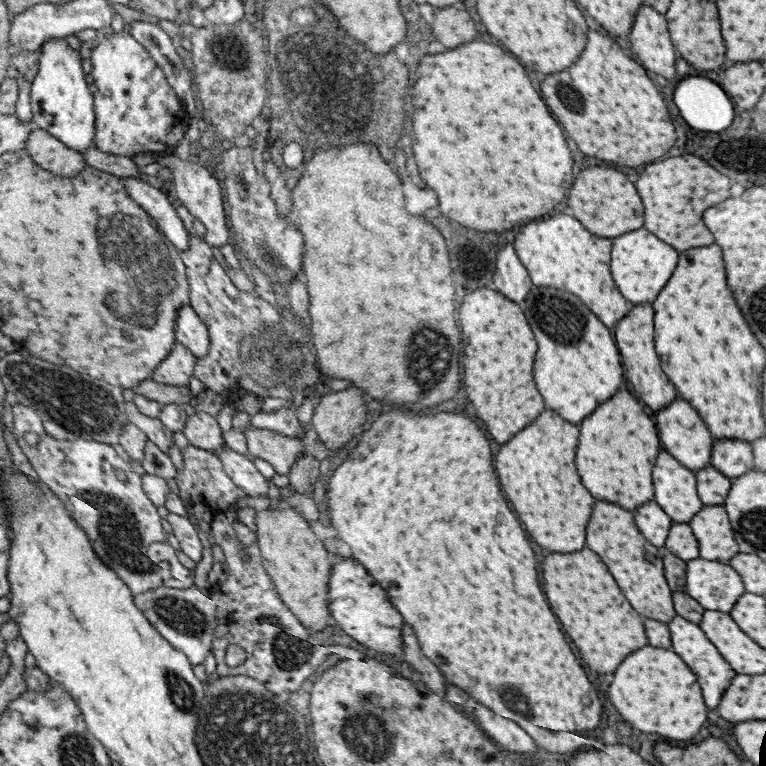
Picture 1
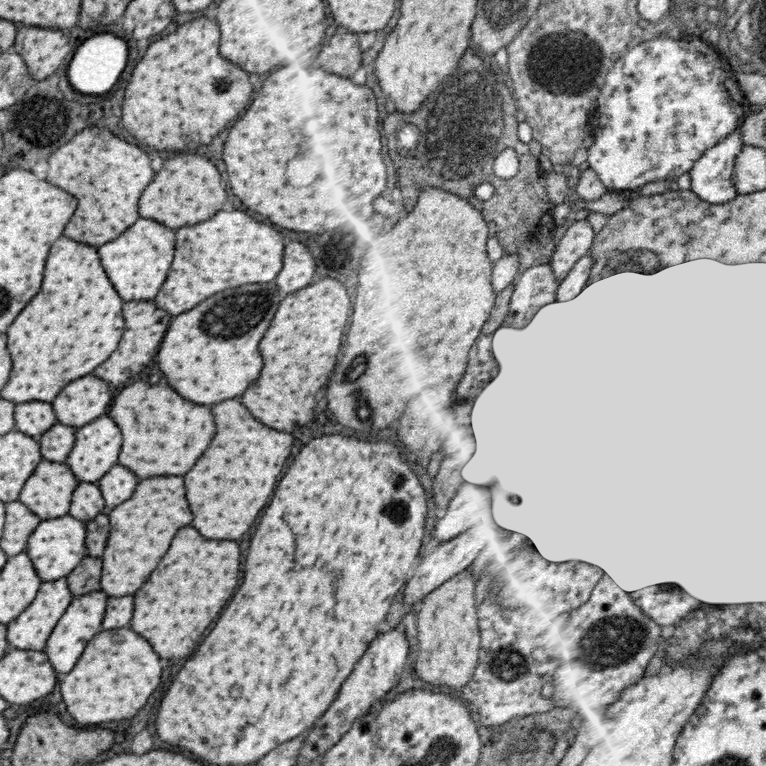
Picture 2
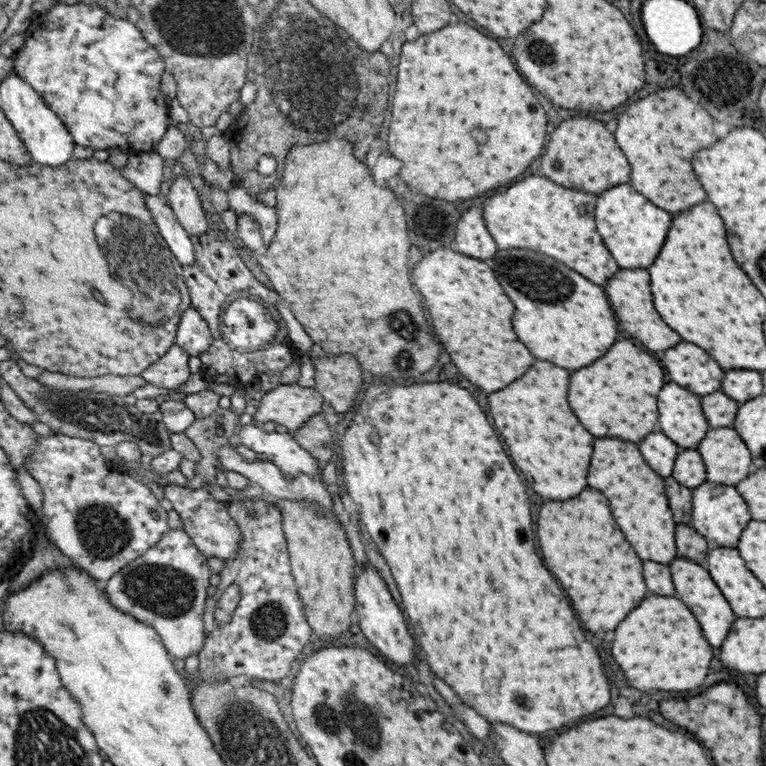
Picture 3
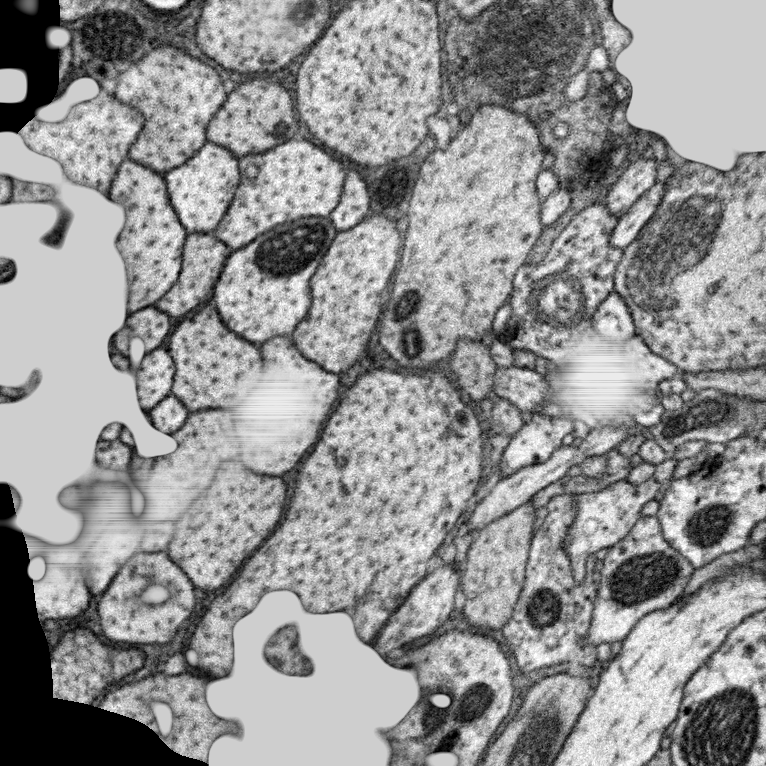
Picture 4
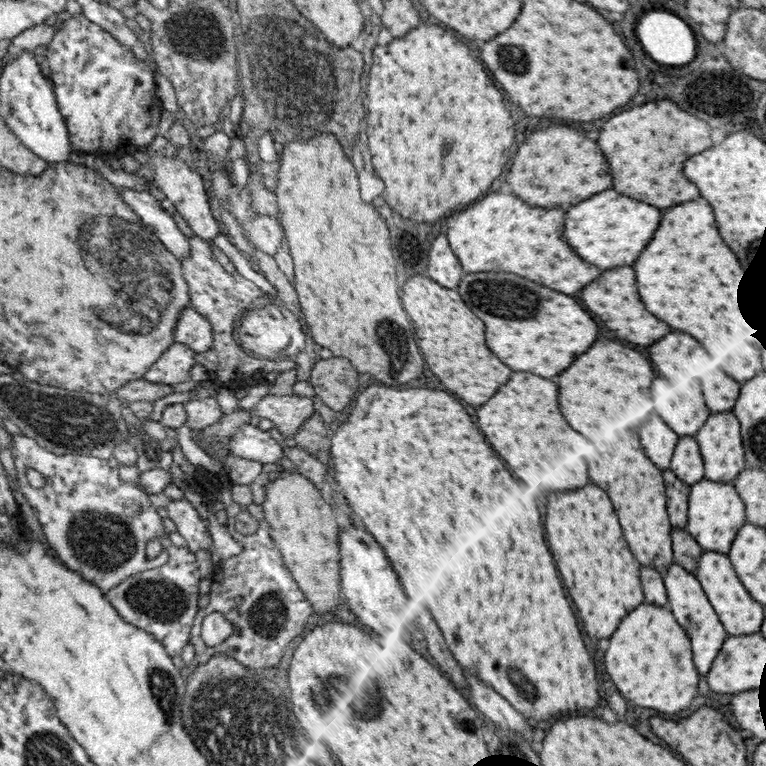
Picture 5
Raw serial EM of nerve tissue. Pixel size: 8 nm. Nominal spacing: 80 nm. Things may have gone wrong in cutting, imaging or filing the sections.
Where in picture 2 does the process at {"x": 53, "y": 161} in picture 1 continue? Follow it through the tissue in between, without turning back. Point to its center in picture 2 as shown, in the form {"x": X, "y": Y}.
{"x": 749, "y": 172}

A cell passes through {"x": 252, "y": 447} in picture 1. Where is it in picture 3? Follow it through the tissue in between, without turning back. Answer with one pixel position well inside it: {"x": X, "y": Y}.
{"x": 289, "y": 406}

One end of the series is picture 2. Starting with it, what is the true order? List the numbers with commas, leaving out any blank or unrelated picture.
2, 4, 3, 5, 1

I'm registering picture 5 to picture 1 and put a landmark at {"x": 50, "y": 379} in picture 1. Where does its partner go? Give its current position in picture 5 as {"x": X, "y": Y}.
{"x": 43, "y": 400}

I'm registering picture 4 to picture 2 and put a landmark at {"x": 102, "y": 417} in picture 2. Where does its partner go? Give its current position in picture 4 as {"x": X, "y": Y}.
{"x": 160, "y": 349}

